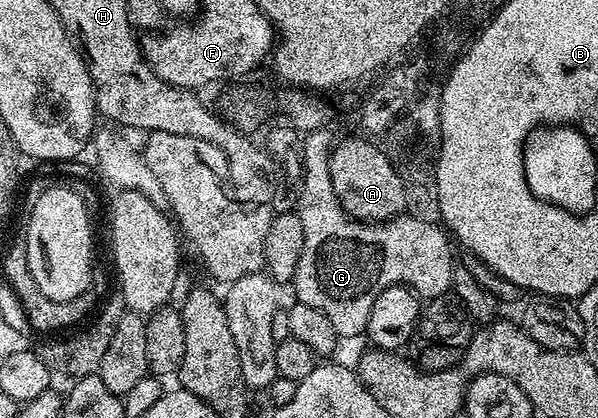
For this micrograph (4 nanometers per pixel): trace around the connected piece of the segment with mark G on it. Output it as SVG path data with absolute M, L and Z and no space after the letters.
M309 141L302 152L304 180L300 183L298 203L298 213L302 220L302 256L298 256L298 268L290 286L296 289L295 301L310 304L310 308L318 308L318 312L322 312L322 316L334 324L337 339L344 340L356 338L359 334L361 337L367 331L370 308L374 308L374 300L378 300L386 288L406 286L424 300L449 293L454 261L452 250L448 247L449 235L435 221L423 222L420 218L401 216L379 224L365 224L349 218L334 196L330 176L322 176L322 166L318 166L320 145L319 141Z

